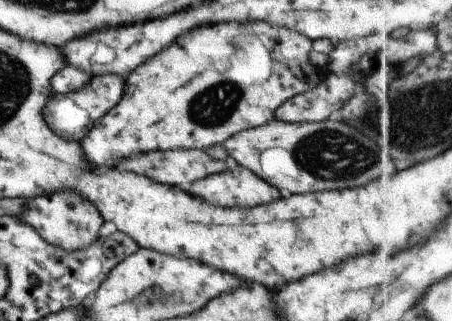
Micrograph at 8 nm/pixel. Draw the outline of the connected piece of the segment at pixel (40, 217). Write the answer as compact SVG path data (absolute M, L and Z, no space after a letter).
M61 190L24 200L27 201L25 209L18 219L34 229L46 243L61 247L64 251L73 252L76 249L83 250L97 240L103 217L89 201L79 194Z

